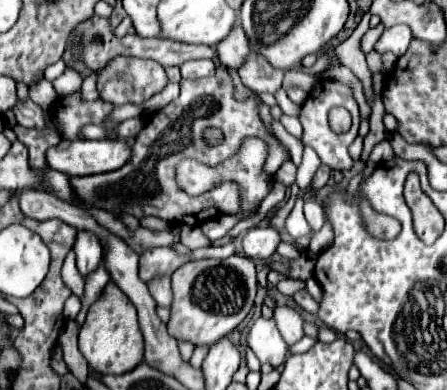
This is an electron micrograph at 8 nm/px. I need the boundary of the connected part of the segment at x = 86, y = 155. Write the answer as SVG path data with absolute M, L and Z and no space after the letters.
M61 140L47 150L47 166L67 176L113 172L131 158L123 140Z

